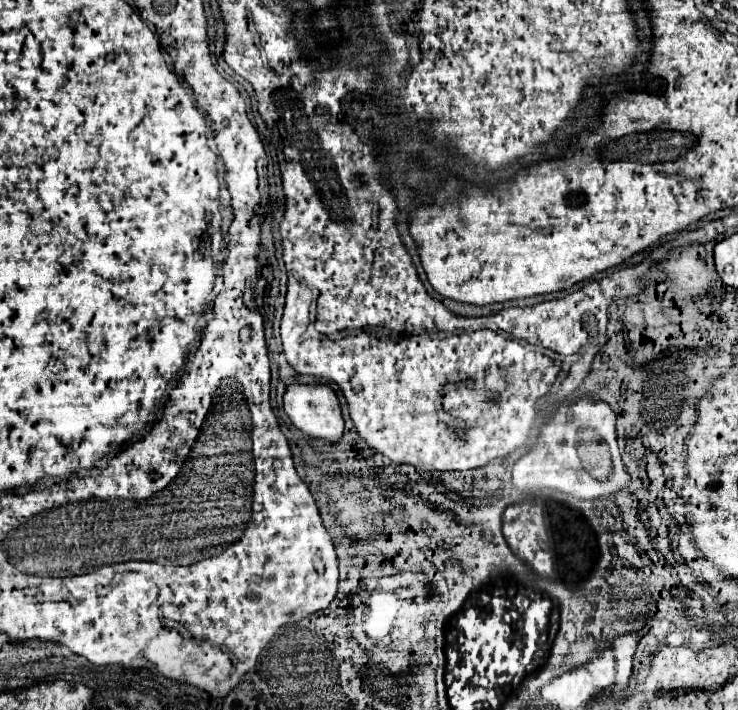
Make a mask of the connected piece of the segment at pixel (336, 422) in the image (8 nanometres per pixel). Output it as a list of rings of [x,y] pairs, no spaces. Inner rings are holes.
[[[291,383],[285,391],[285,413],[289,415],[289,419],[293,421],[293,425],[297,429],[301,429],[303,433],[307,433],[315,439],[325,439],[325,441],[337,443],[343,435],[343,415],[341,415],[339,399],[329,385]]]

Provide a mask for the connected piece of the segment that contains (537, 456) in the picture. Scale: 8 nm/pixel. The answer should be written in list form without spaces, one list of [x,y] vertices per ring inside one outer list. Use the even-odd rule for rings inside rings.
[[[579,397],[571,405],[561,405],[557,411],[549,417],[549,421],[541,427],[537,443],[533,449],[529,449],[519,461],[513,465],[513,483],[519,491],[525,495],[533,495],[537,487],[549,487],[559,489],[563,493],[569,493],[579,499],[597,499],[607,493],[615,493],[617,489],[625,487],[629,483],[629,473],[621,461],[619,449],[617,449],[617,433],[615,433],[615,419],[617,415],[605,401],[597,401],[593,397]]]

